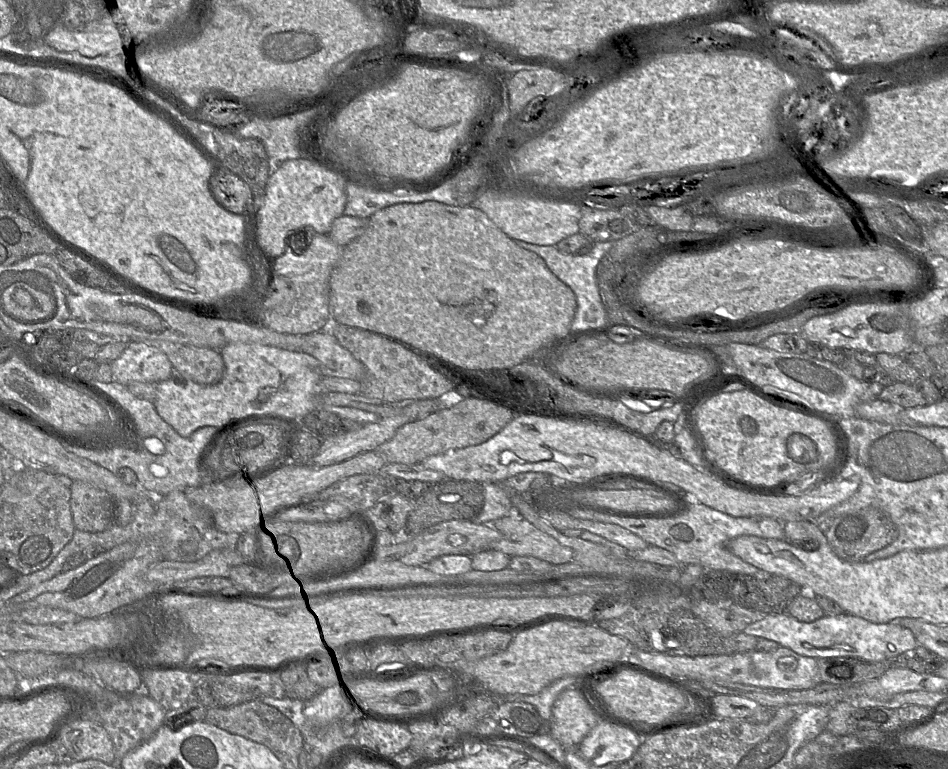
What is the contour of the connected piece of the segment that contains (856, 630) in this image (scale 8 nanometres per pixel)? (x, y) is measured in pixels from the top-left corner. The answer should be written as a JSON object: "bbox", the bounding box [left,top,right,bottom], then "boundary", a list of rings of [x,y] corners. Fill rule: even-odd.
{"bbox":[743,613,917,661],"boundary":[[[844,613],[825,615],[813,622],[801,622],[790,614],[768,614],[764,619],[748,625],[743,633],[757,638],[765,638],[789,648],[795,653],[815,659],[827,657],[853,657],[866,661],[883,661],[917,646],[913,632],[899,624],[873,623],[864,618]]]}

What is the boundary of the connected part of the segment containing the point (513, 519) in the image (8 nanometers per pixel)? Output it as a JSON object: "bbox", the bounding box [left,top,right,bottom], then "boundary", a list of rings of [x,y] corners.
{"bbox":[490,512,574,565],"boundary":[[[515,512],[497,519],[493,524],[502,538],[490,549],[510,557],[532,556],[553,565],[574,561],[574,551],[561,545],[555,538],[536,528]]]}

